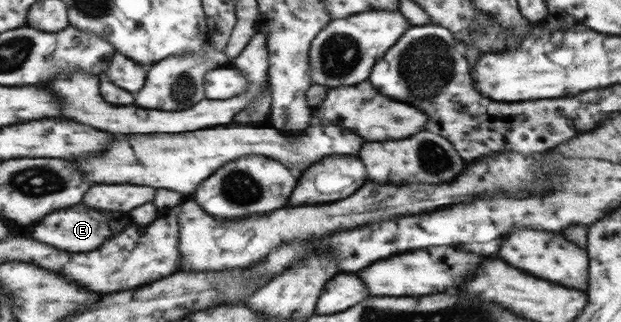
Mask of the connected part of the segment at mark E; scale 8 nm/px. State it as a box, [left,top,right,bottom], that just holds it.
[34,205,124,253]

